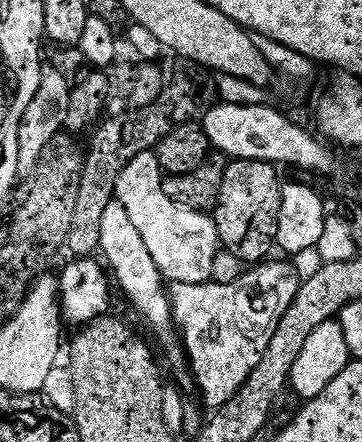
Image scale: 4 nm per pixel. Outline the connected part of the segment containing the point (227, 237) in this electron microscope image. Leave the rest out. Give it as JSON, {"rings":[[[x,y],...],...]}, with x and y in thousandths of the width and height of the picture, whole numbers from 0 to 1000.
{"rings":[[[644,360],[619,376],[616,416],[605,448],[594,452],[588,493],[599,509],[599,527],[613,566],[644,572],[674,600],[713,600],[740,584],[751,566],[762,566],[765,518],[771,516],[771,484],[776,482],[776,446],[785,416],[771,414],[773,380],[757,369],[732,364],[688,364],[685,360]]]}

